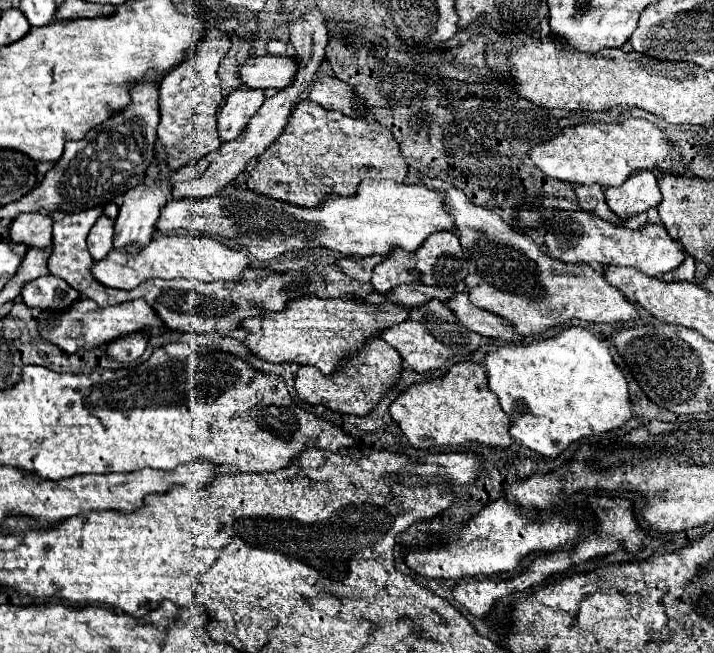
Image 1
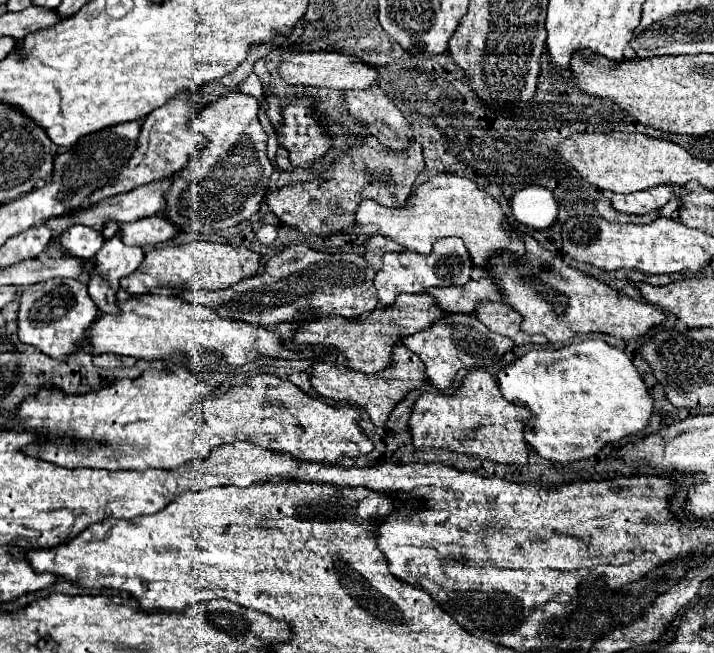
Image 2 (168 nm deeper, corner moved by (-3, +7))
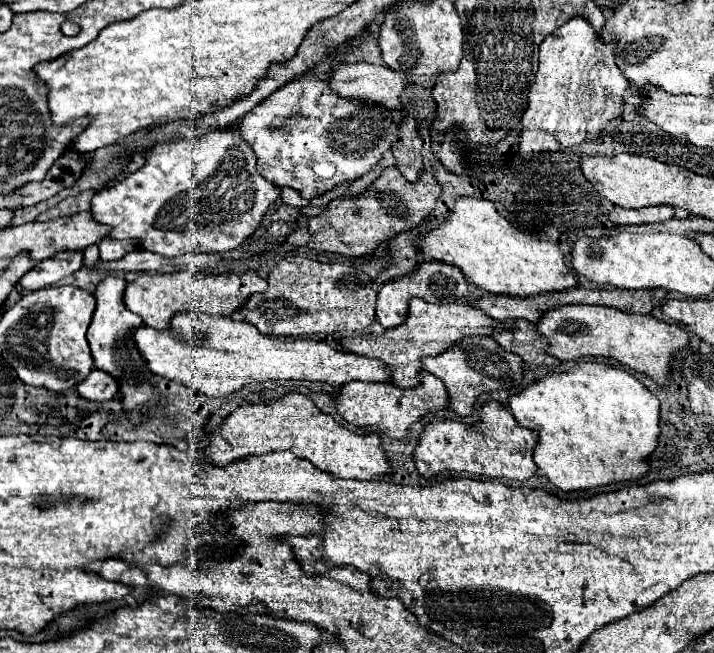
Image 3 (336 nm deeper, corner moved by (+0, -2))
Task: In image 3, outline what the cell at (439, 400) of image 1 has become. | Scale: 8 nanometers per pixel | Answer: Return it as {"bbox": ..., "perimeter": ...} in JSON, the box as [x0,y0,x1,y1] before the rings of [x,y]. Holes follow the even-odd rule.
{"bbox":[415,400,537,480],"perimeter":[[[489,400],[479,410],[479,420],[475,424],[463,424],[457,420],[431,420],[425,424],[419,434],[419,442],[415,448],[415,466],[423,476],[435,476],[445,470],[457,470],[477,476],[491,478],[509,478],[509,480],[527,480],[535,472],[533,448],[537,444],[537,432],[529,428],[521,428],[511,412]]]}

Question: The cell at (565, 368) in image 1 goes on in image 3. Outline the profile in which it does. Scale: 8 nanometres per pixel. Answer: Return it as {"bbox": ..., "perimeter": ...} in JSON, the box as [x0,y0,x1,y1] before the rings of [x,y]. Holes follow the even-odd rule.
{"bbox":[509,362,659,490],"perimeter":[[[577,362],[567,372],[549,372],[533,380],[521,392],[509,396],[509,412],[515,420],[539,432],[539,442],[533,450],[537,468],[561,490],[597,488],[619,480],[641,478],[647,470],[647,458],[659,438],[659,400],[629,372],[603,362]]]}

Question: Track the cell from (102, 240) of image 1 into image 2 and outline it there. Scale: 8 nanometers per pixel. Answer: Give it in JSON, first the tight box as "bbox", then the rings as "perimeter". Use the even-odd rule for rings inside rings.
{"bbox":[56,225,104,259],"perimeter":[[[74,225],[68,231],[64,231],[62,235],[58,235],[56,245],[62,249],[64,255],[92,259],[96,251],[100,251],[100,247],[104,245],[104,239],[102,239],[102,233],[92,227]]]}

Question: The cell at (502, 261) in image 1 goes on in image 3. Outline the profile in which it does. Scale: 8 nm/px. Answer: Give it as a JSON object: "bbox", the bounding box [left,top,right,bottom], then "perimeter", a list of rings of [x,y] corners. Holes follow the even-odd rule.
{"bbox":[537,304,687,384],"perimeter":[[[567,304],[545,312],[545,316],[537,320],[537,332],[549,340],[547,352],[559,360],[579,360],[585,356],[615,358],[635,372],[651,376],[659,384],[665,384],[669,376],[671,354],[687,344],[687,334],[677,324],[667,324],[651,314],[637,316],[617,308],[583,304]]]}

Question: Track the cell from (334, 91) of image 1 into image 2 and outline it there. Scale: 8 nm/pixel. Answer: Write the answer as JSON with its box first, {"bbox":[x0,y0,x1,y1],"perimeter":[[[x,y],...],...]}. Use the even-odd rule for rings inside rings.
{"bbox":[344,85,414,151],"perimeter":[[[378,85],[370,87],[368,91],[346,93],[344,103],[354,121],[366,127],[382,145],[390,147],[392,151],[404,151],[414,141],[410,123]]]}

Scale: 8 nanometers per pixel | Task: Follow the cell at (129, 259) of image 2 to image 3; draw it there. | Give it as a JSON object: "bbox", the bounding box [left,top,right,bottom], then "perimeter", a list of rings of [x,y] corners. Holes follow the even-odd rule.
{"bbox":[87,276,159,412],"perimeter":[[[107,276],[97,284],[97,288],[93,292],[93,296],[97,300],[97,308],[93,312],[93,320],[87,330],[87,340],[89,340],[95,368],[111,374],[119,382],[119,390],[121,390],[121,398],[123,398],[123,412],[131,412],[131,410],[147,412],[145,402],[149,406],[153,406],[159,398],[157,398],[155,388],[149,384],[151,374],[145,366],[139,350],[135,348],[133,340],[129,340],[129,330],[141,326],[143,320],[125,308],[125,304],[123,304],[125,286],[127,286],[127,282],[119,276]]]}

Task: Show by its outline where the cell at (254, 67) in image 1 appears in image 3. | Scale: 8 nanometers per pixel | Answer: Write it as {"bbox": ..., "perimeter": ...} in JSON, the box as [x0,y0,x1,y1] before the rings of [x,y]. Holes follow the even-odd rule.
{"bbox":[329,64,405,108],"perimeter":[[[341,64],[329,76],[329,88],[349,100],[367,100],[385,108],[401,108],[405,76],[379,64]]]}

